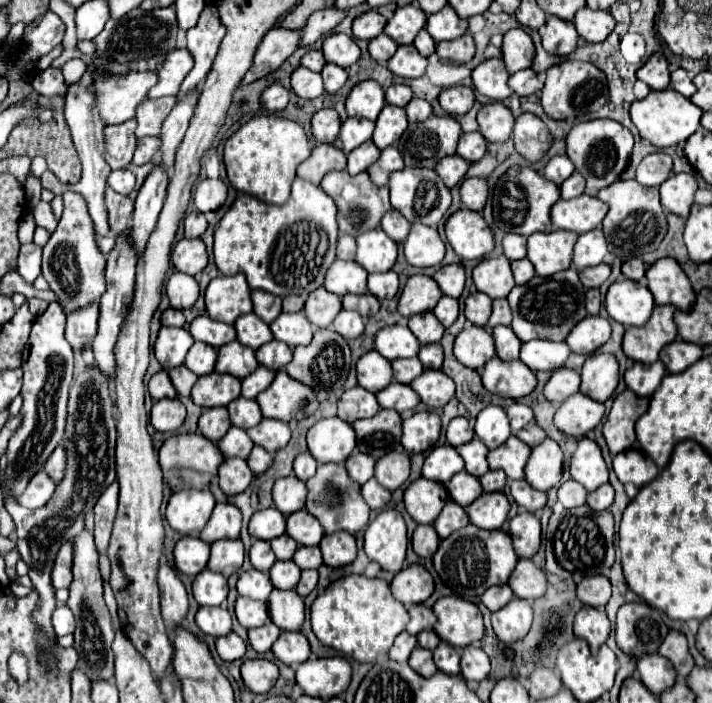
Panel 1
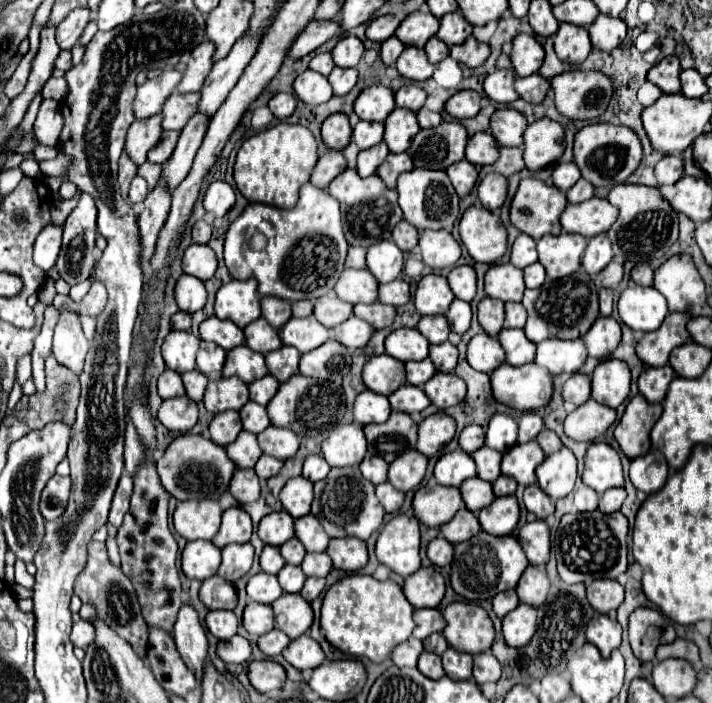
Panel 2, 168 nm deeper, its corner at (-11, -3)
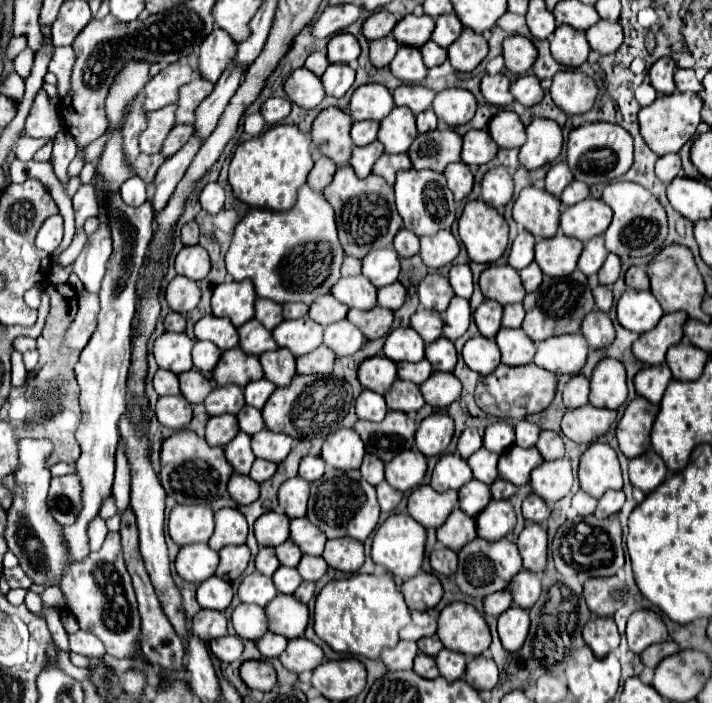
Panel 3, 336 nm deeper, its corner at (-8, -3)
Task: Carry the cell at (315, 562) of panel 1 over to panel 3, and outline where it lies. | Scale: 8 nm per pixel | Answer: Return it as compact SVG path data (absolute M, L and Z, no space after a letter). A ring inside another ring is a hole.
M302 556L300 564L296 568L298 568L298 572L300 572L300 576L304 580L316 582L316 580L320 580L324 576L328 564L326 564L326 560L322 556Z

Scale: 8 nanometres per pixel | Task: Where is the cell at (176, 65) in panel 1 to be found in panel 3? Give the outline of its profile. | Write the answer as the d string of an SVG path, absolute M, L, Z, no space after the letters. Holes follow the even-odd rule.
M214 28L210 36L206 36L206 40L200 44L198 74L204 80L216 84L216 80L228 66L234 52L236 52L236 44L232 42L232 38L224 30Z

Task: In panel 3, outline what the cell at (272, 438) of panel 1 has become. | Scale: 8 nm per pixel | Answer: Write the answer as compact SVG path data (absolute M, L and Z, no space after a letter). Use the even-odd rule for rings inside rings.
M264 428L256 436L252 436L252 450L254 450L256 458L272 460L278 464L290 454L292 438L286 434L276 434L276 432Z

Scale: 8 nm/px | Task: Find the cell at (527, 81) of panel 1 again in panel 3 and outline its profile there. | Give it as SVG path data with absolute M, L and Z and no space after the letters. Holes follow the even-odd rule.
M520 76L512 86L510 86L512 96L524 104L524 106L536 106L538 102L542 102L542 88L540 88L540 80L536 80L536 76Z

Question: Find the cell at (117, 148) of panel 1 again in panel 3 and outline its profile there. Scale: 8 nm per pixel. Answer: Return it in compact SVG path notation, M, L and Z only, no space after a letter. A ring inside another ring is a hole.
M176 104L164 106L164 108L156 110L156 112L146 112L148 126L140 134L140 138L138 138L140 152L144 152L144 154L156 154L156 152L160 152L166 134L176 124L174 122L174 110L176 110Z

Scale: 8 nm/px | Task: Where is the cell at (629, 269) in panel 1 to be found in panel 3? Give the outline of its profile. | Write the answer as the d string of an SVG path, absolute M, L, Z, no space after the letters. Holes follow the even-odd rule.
M632 266L626 272L626 286L634 290L650 290L650 280L646 276L646 270L640 266Z

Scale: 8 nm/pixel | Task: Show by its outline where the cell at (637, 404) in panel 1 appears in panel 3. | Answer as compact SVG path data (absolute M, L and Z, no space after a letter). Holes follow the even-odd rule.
M636 396L624 410L622 420L616 426L616 438L622 454L632 460L644 454L650 446L650 428L658 414L658 406L650 404L642 396Z

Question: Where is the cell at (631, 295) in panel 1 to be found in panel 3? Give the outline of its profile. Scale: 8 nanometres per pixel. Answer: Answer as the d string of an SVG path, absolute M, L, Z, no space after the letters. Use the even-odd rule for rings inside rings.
M626 288L616 308L618 308L618 322L626 330L632 330L638 334L652 330L658 324L658 320L664 316L662 306L652 296L652 292L642 292L642 290Z

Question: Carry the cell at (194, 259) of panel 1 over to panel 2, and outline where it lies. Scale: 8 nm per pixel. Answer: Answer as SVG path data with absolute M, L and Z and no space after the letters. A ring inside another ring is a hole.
M191 244L183 254L183 272L191 274L199 280L209 280L217 270L215 252L209 246Z

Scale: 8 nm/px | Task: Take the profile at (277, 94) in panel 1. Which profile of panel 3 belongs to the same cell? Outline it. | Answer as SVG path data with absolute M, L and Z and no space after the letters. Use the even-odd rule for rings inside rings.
M268 98L262 108L260 108L260 114L264 116L264 120L272 126L272 124L278 124L282 122L288 114L290 114L290 108L292 108L292 102L288 98Z

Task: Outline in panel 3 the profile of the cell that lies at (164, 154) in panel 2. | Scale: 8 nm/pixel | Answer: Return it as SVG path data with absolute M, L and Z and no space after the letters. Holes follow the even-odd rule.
M174 126L170 132L168 132L168 136L166 136L166 140L164 140L164 144L162 144L162 154L164 154L164 158L170 158L170 156L174 156L176 154L176 150L180 150L188 140L190 140L190 136L192 136L192 126Z

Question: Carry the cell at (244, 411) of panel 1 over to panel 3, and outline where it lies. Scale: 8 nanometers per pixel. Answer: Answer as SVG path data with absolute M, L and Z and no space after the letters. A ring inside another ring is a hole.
M244 406L240 412L238 412L238 422L240 422L240 430L246 432L246 434L256 434L264 428L264 418L262 418L262 412L258 408L252 408L252 406Z

